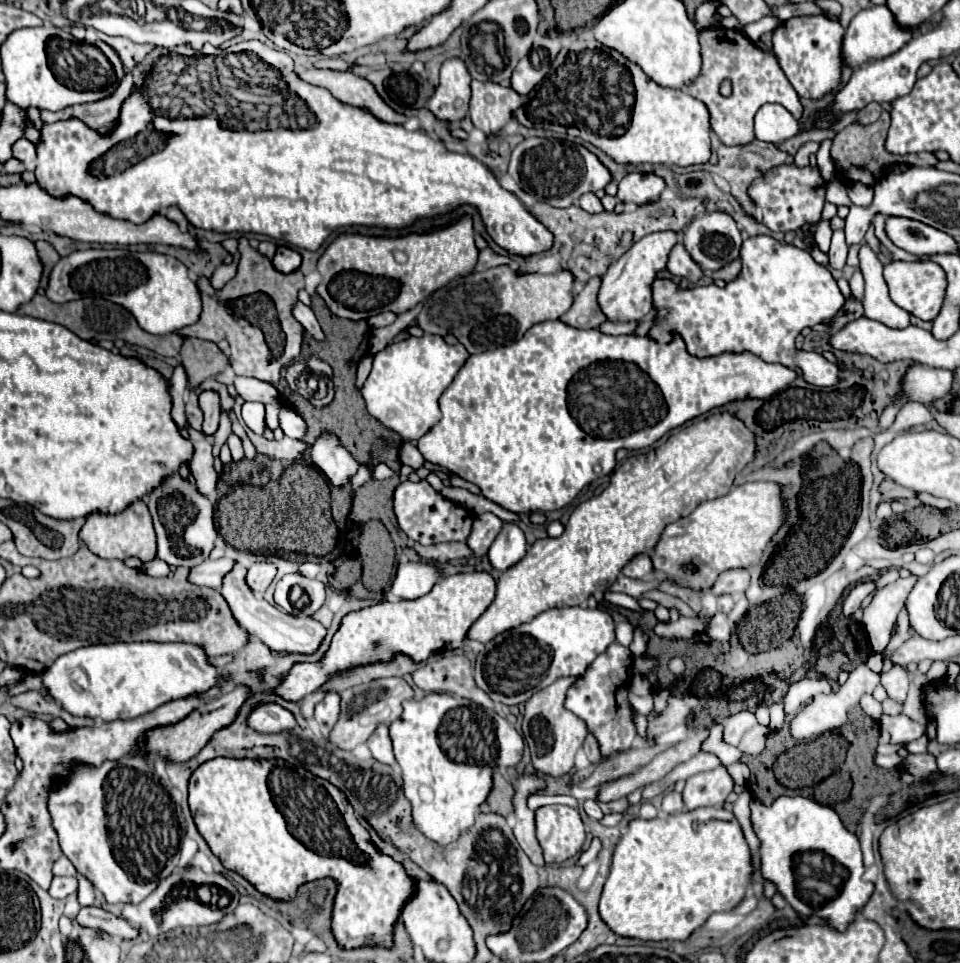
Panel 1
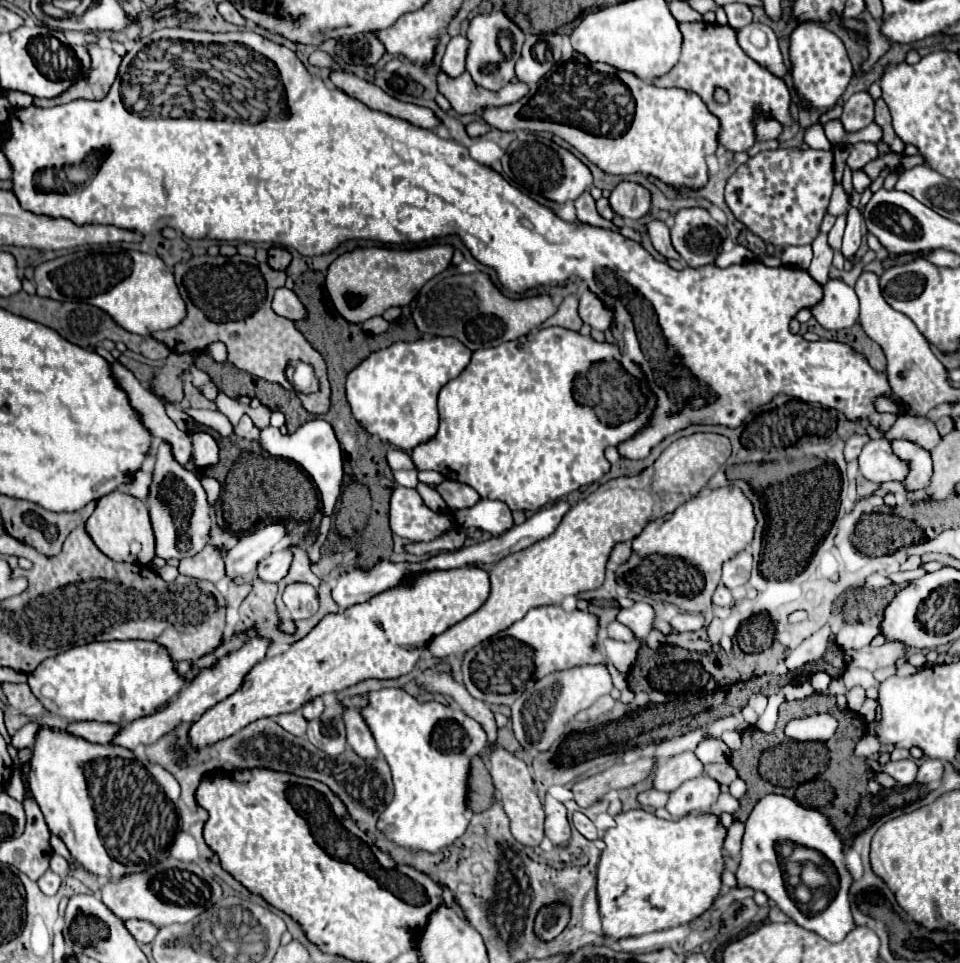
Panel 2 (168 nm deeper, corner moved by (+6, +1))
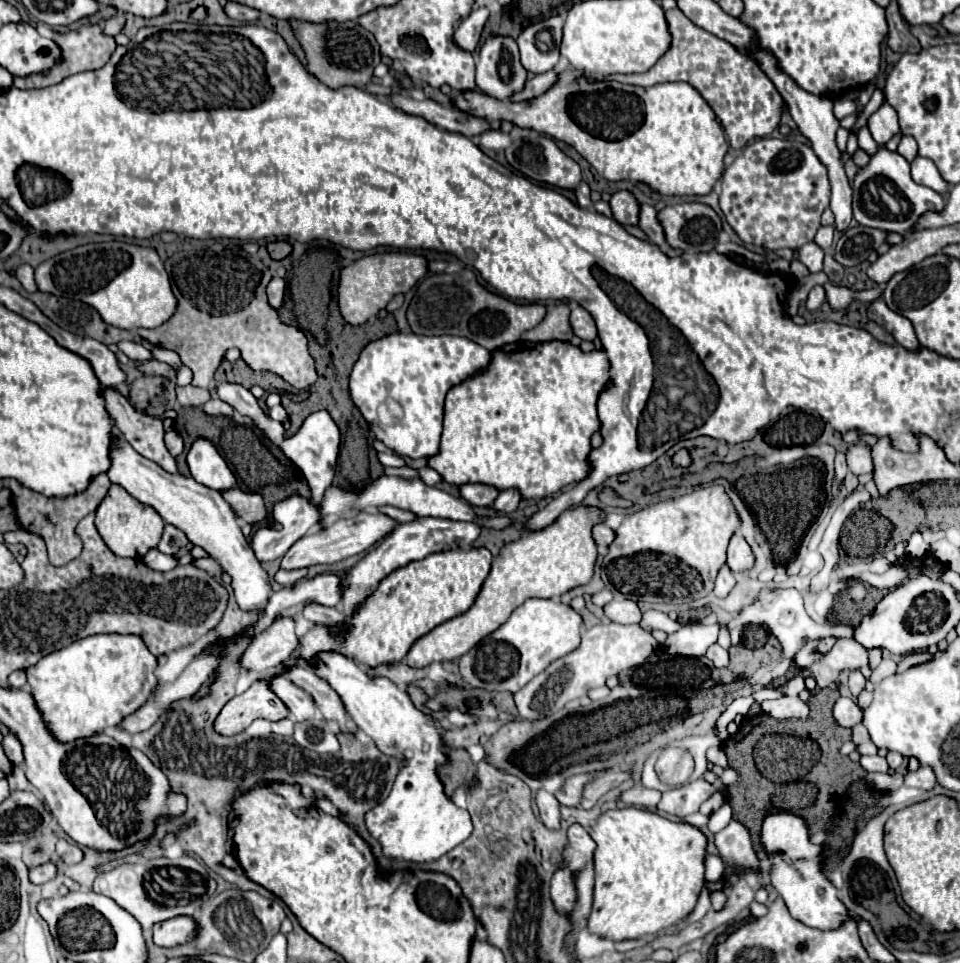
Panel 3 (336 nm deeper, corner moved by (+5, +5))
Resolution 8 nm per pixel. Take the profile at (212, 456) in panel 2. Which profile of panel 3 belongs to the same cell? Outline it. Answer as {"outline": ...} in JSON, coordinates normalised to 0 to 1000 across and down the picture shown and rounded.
{"outline":[[[207,454],[201,460],[195,472],[195,483],[199,487],[199,495],[218,508],[232,510],[245,506],[245,493],[236,485],[228,466],[214,454]]]}

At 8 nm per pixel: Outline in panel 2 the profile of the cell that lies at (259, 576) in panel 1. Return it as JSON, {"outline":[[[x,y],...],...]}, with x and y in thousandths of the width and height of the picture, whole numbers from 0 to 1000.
{"outline":[[[294,570],[294,572],[285,572],[281,578],[277,578],[271,587],[269,587],[269,599],[281,605],[290,605],[292,601],[296,601],[302,593],[304,587],[304,572]]]}

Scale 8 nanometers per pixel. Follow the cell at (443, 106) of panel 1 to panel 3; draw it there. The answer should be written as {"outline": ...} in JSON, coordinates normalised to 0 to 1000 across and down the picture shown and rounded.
{"outline":[[[495,9],[491,11],[489,18],[484,18],[480,22],[480,26],[474,30],[474,45],[482,51],[482,53],[495,53],[497,47],[499,47],[499,38],[501,38],[501,32],[503,32],[503,26],[509,18],[509,11],[507,9]]]}

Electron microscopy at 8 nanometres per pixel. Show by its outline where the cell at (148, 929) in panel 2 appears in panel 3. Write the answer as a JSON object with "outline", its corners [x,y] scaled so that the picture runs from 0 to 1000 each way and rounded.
{"outline":[[[180,952],[159,961],[159,979],[166,983],[182,983],[203,973],[203,958],[199,952]]]}

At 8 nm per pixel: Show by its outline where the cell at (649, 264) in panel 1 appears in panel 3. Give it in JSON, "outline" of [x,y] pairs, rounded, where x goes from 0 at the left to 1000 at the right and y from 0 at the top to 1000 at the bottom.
{"outline":[[[593,313],[595,319],[595,337],[597,344],[611,354],[620,354],[622,352],[622,337],[620,331],[616,329],[616,325],[611,321],[607,321],[601,313]]]}

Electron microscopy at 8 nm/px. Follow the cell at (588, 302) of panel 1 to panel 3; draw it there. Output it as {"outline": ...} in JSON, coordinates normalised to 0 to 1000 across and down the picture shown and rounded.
{"outline":[[[582,315],[576,321],[572,321],[568,331],[559,340],[555,340],[543,348],[545,354],[555,354],[555,356],[574,354],[574,352],[595,354],[595,350],[597,350],[597,342],[593,335],[593,317],[591,315]]]}

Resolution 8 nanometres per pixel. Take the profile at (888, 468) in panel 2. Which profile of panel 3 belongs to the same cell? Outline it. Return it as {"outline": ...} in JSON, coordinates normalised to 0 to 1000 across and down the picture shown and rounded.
{"outline":[[[886,462],[882,466],[882,483],[884,489],[889,489],[891,493],[903,493],[909,491],[911,483],[909,483],[909,475],[907,475],[907,462]]]}

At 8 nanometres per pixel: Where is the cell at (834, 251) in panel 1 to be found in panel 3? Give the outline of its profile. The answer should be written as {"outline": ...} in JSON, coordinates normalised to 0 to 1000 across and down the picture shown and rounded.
{"outline":[[[839,252],[836,256],[832,256],[832,271],[845,281],[845,283],[853,283],[857,279],[857,259],[851,252]]]}

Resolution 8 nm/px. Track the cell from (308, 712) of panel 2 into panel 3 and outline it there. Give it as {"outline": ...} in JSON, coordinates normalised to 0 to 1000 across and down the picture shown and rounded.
{"outline":[[[286,701],[282,705],[284,718],[297,728],[297,732],[301,734],[301,738],[305,740],[307,749],[320,749],[328,745],[328,728],[326,724],[322,724],[322,720],[318,720],[314,713],[305,711],[297,701]]]}

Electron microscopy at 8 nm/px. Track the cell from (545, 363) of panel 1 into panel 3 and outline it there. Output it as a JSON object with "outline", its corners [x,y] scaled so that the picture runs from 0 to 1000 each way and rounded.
{"outline":[[[566,354],[566,356],[553,356],[553,358],[543,358],[536,360],[532,364],[528,364],[528,360],[516,362],[511,367],[511,377],[497,385],[495,389],[486,391],[482,398],[472,400],[464,412],[464,437],[461,437],[461,454],[459,454],[459,464],[457,470],[447,475],[445,481],[447,485],[451,485],[466,502],[474,502],[474,504],[482,504],[482,502],[505,502],[516,506],[518,510],[524,508],[539,508],[543,512],[545,518],[566,518],[572,516],[576,512],[582,512],[586,506],[595,504],[595,502],[603,502],[607,499],[616,489],[616,481],[614,481],[614,470],[616,470],[616,452],[620,448],[626,445],[626,437],[622,433],[622,414],[624,410],[632,404],[634,400],[634,373],[630,369],[630,364],[618,364],[618,367],[607,367],[603,360],[591,356],[591,354]]]}

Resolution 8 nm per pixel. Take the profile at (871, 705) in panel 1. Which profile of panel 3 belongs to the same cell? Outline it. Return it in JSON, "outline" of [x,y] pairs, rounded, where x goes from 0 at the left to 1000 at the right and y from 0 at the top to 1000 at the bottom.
{"outline":[[[889,697],[884,701],[884,715],[886,715],[889,724],[895,724],[895,720],[901,715],[901,703],[897,697]]]}

